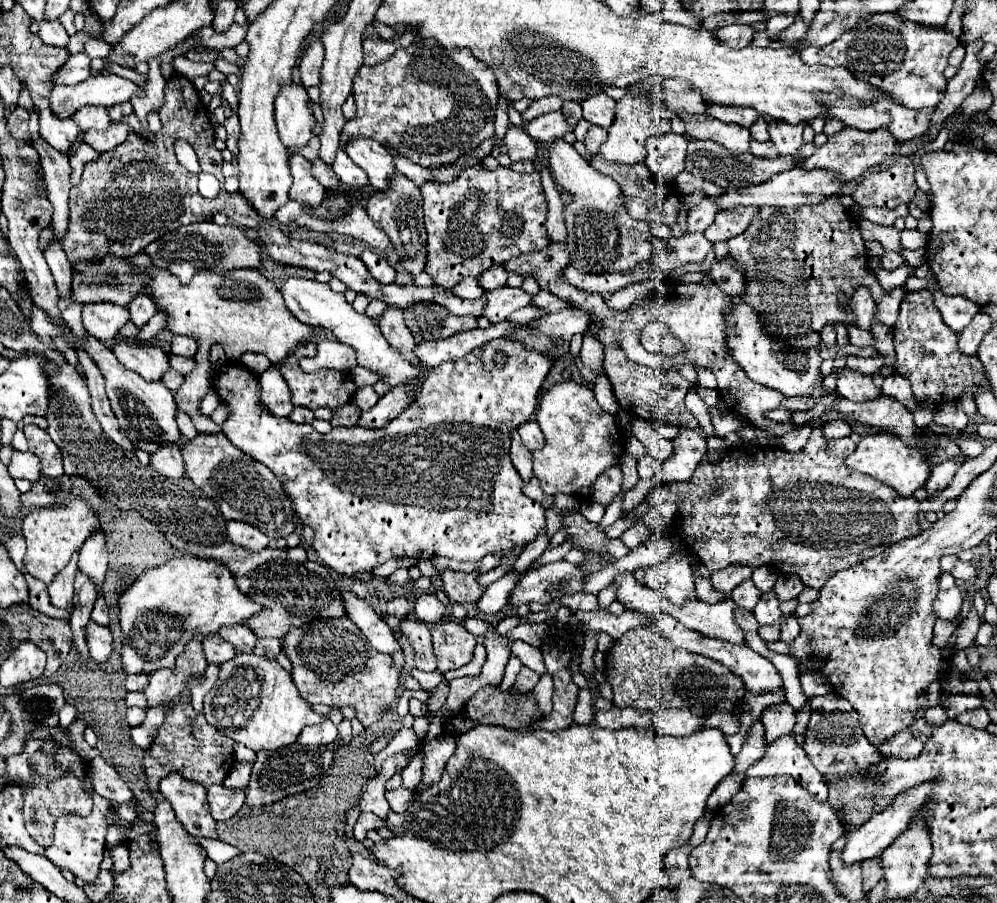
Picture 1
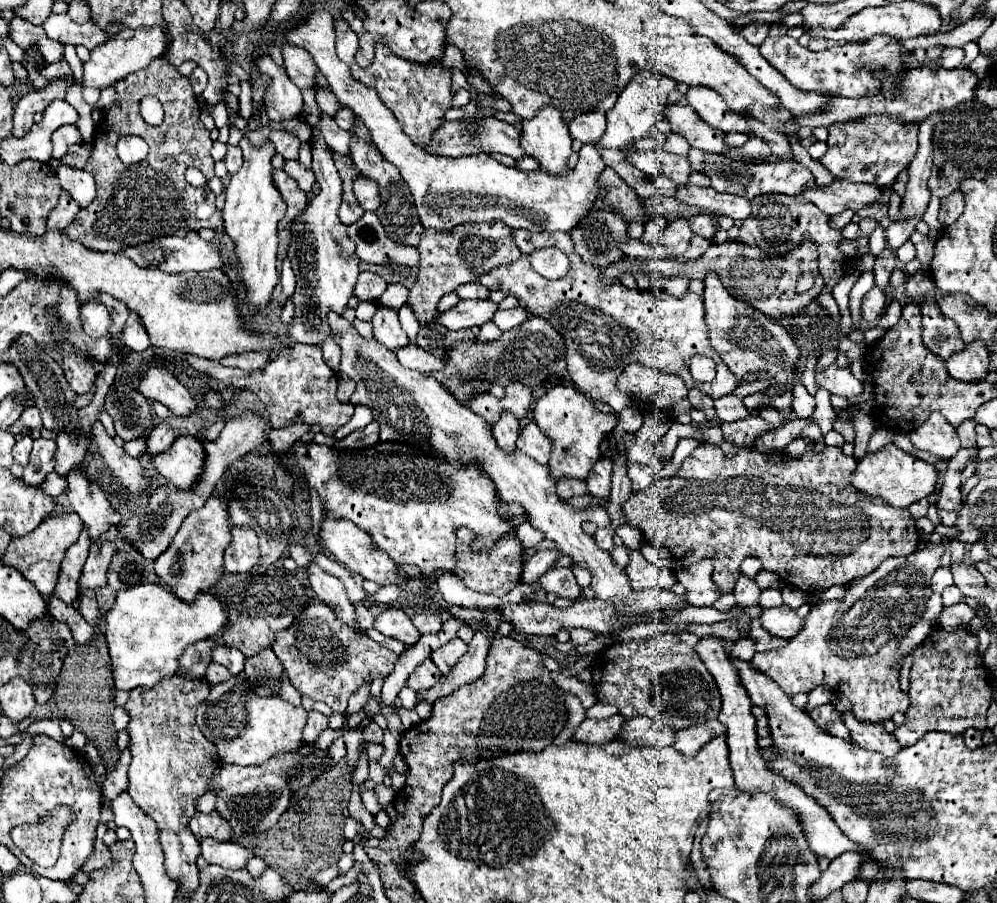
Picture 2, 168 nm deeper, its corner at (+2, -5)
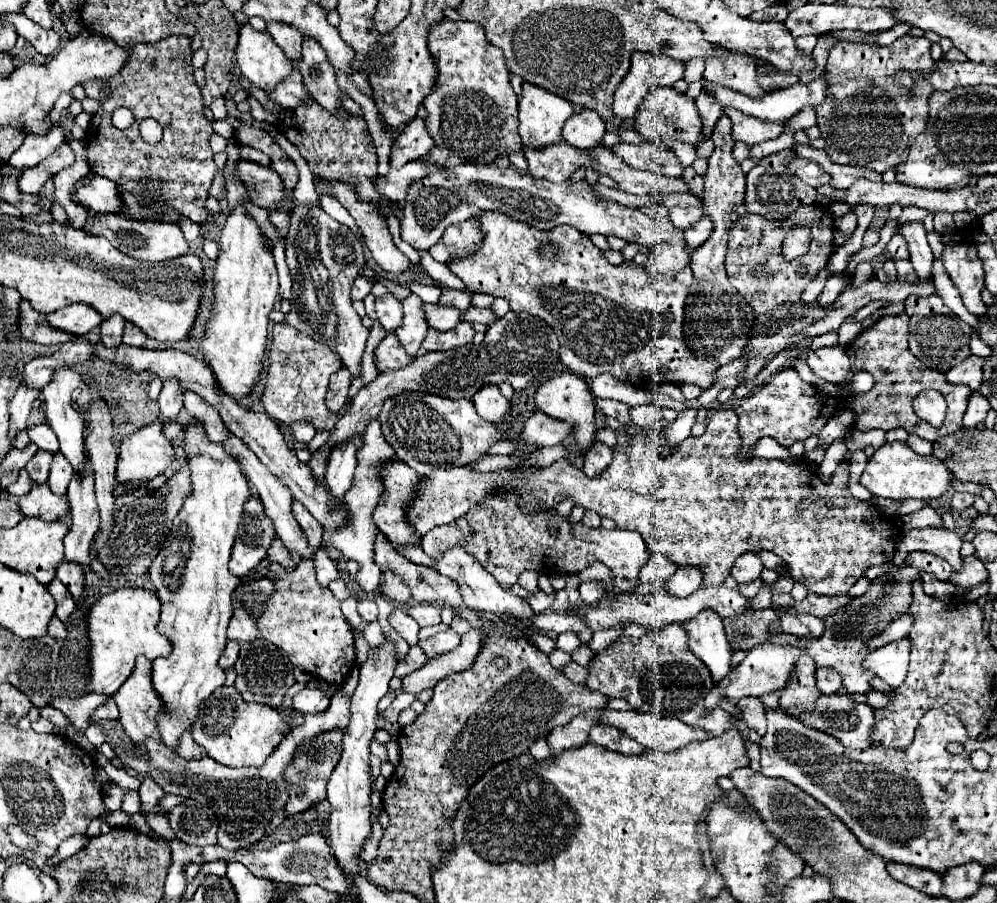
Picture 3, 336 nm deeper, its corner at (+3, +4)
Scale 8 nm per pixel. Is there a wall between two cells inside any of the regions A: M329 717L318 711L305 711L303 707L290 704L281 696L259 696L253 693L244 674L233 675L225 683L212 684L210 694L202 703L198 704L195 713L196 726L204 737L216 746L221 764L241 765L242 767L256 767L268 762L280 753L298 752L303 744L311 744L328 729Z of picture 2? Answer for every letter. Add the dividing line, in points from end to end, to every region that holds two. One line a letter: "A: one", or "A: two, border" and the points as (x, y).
A: two, border (307, 712), (302, 730), (303, 743)

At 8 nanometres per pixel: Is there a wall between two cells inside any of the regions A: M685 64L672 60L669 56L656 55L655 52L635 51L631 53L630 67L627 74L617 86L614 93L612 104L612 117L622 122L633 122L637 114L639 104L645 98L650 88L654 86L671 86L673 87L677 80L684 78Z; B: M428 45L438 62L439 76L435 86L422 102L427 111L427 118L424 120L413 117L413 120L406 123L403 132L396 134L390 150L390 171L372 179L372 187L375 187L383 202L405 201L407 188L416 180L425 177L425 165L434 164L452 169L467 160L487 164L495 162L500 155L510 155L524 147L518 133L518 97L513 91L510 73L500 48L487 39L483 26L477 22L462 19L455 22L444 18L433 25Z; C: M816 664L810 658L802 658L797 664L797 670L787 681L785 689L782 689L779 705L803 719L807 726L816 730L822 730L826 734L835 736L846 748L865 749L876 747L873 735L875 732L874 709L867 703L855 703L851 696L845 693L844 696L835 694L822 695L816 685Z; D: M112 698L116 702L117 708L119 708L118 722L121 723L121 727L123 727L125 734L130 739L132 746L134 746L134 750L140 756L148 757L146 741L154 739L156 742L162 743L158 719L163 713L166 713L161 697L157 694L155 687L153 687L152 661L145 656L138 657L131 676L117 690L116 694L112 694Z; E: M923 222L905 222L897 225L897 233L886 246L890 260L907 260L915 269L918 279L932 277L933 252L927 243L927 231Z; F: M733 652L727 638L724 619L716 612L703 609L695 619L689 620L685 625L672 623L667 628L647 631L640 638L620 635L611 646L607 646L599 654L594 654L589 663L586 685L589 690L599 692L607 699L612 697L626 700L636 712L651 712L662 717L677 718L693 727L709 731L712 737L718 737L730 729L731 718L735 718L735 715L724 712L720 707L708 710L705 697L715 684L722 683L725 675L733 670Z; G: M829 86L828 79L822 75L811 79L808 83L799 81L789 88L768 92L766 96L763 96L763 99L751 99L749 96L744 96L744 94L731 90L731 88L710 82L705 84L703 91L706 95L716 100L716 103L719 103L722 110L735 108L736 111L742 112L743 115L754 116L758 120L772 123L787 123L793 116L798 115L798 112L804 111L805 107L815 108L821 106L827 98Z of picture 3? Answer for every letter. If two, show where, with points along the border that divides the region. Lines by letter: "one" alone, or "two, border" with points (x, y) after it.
A: one
B: two, border (425, 120), (426, 128), (434, 142), (432, 149), (415, 160), (391, 169)
C: two, border (821, 694), (812, 713), (797, 715)
D: one
E: two, border (896, 233), (906, 241), (908, 258)
F: two, border (683, 625), (682, 627), (688, 636), (688, 649), (708, 669), (714, 684)
G: one

